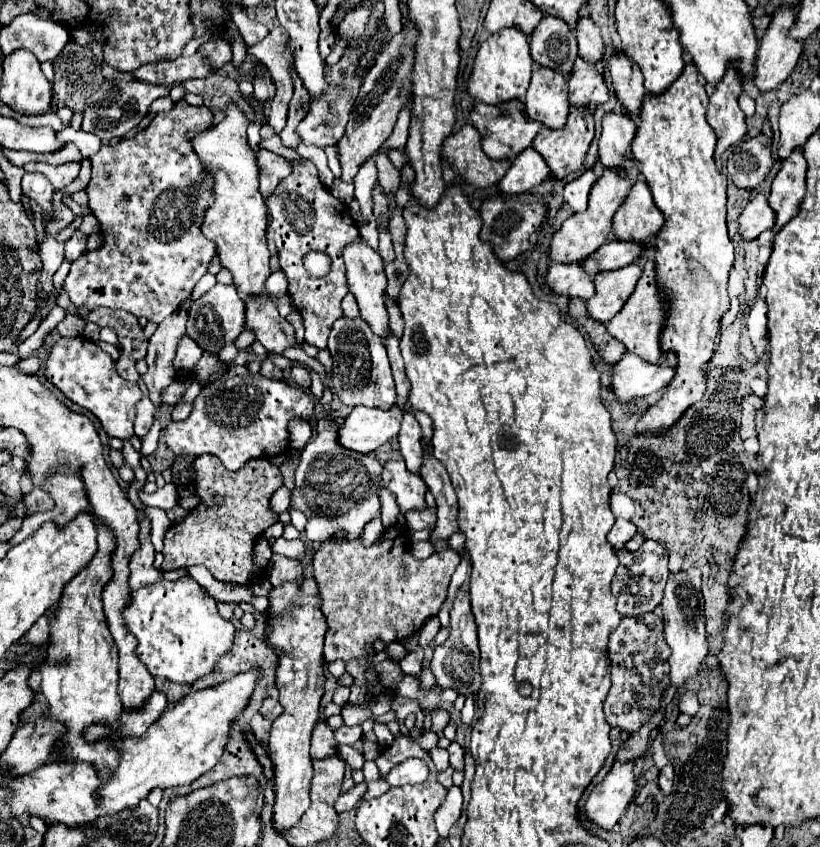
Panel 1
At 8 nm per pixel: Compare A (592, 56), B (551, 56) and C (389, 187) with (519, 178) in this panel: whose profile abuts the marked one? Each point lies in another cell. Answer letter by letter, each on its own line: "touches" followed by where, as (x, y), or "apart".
A: apart
B: apart
C: apart

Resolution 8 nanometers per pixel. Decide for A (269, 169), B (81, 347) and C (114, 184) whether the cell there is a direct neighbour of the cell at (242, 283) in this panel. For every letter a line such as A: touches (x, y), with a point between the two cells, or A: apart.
A: touches (258, 181)
B: apart
C: touches (203, 217)

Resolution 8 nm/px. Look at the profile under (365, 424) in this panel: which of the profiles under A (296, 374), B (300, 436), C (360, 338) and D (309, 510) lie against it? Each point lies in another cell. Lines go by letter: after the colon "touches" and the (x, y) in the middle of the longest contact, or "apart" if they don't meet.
A: apart
B: apart
C: touches (374, 407)
D: touches (348, 448)

